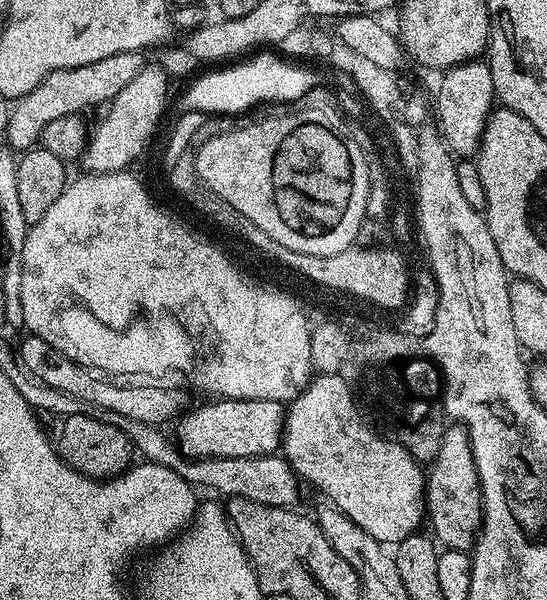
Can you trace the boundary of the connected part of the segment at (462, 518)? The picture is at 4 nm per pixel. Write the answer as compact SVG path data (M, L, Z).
M448 427L441 438L440 449L430 462L425 476L425 504L429 509L430 531L444 549L455 548L458 552L467 552L474 545L483 524L483 495L466 428Z

